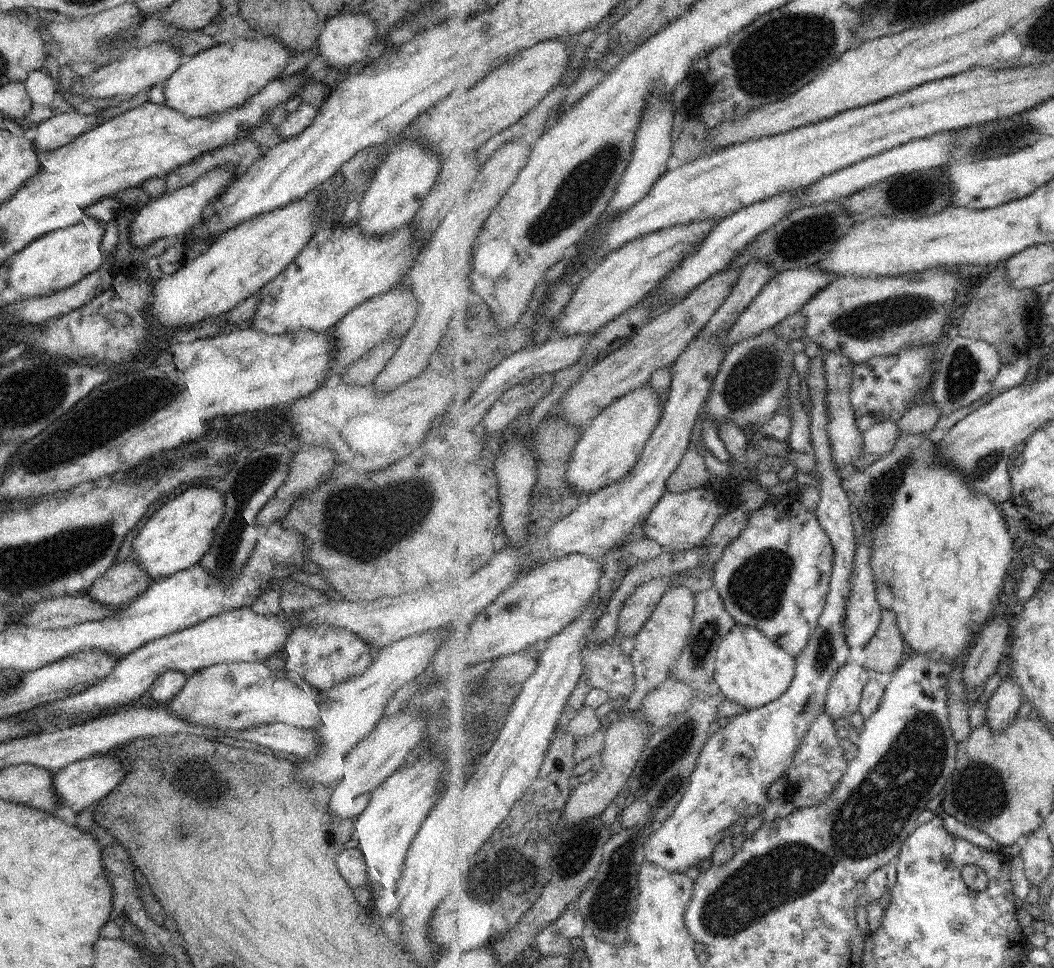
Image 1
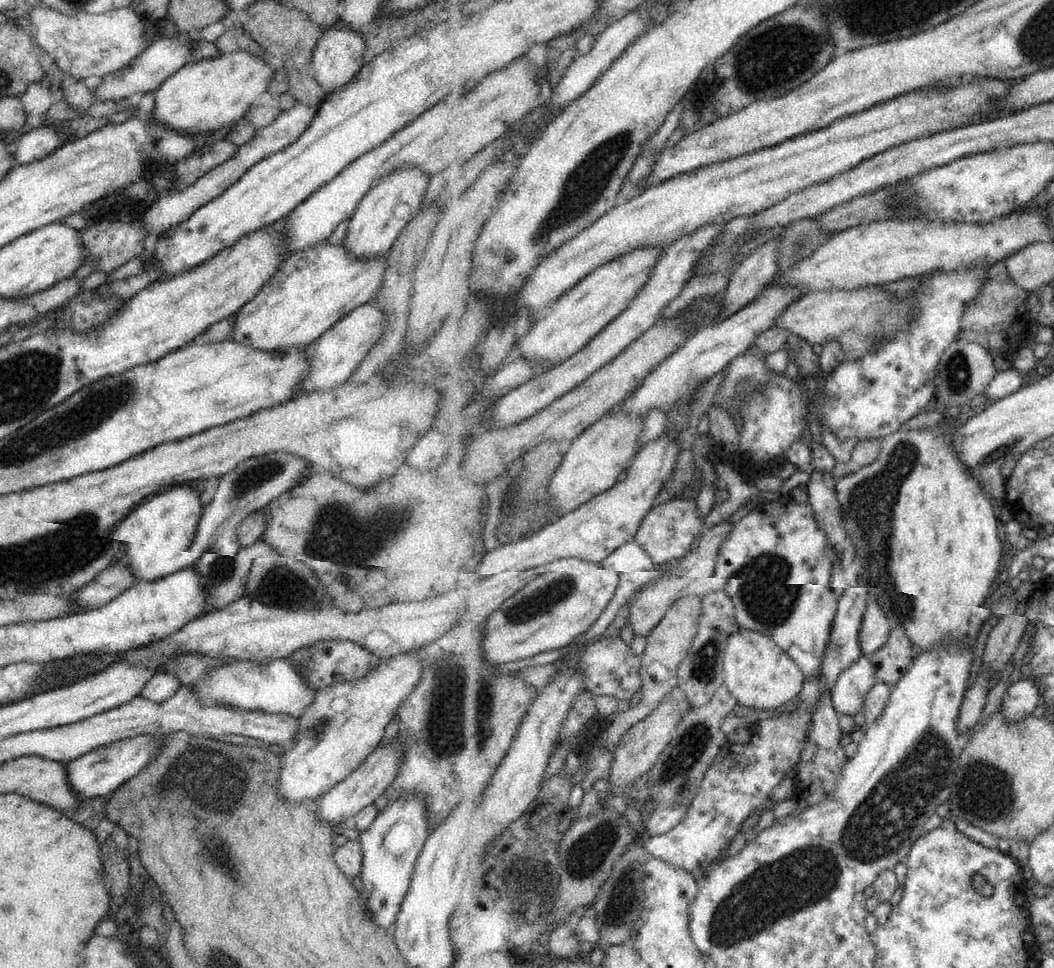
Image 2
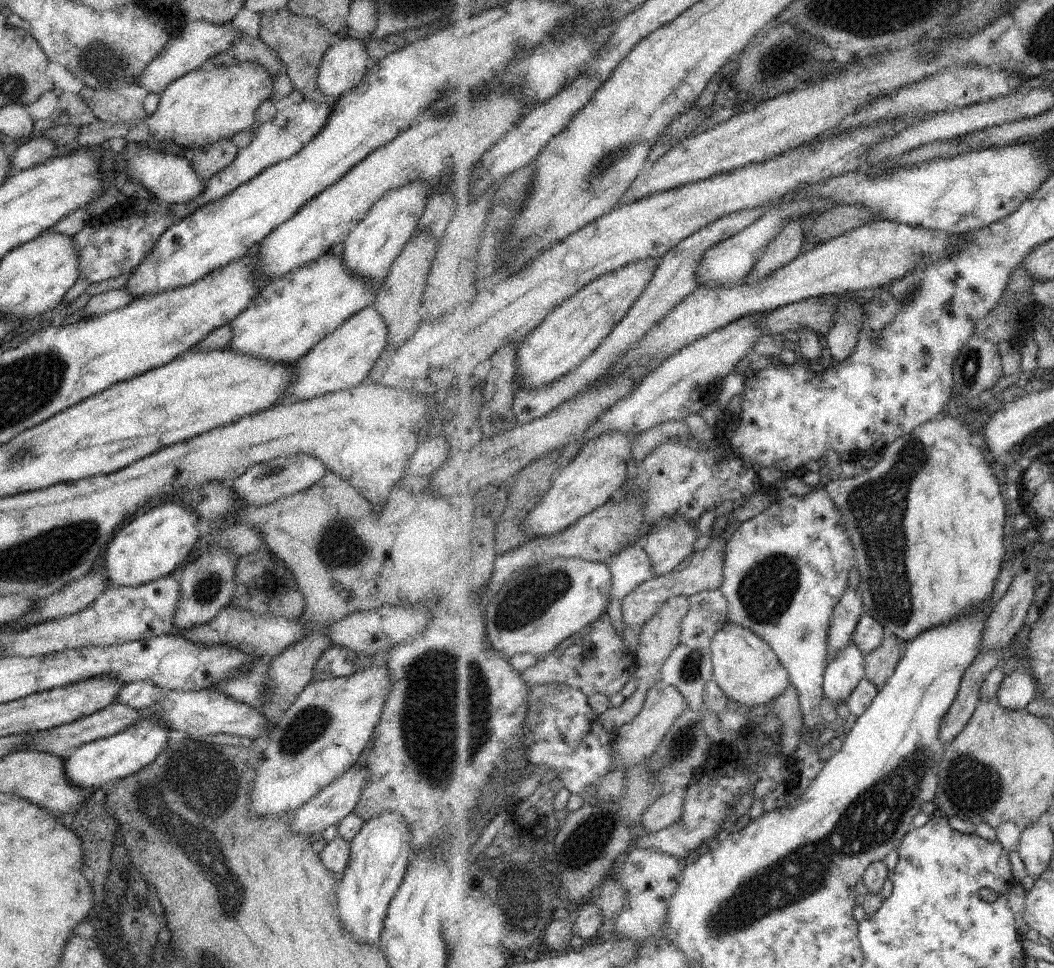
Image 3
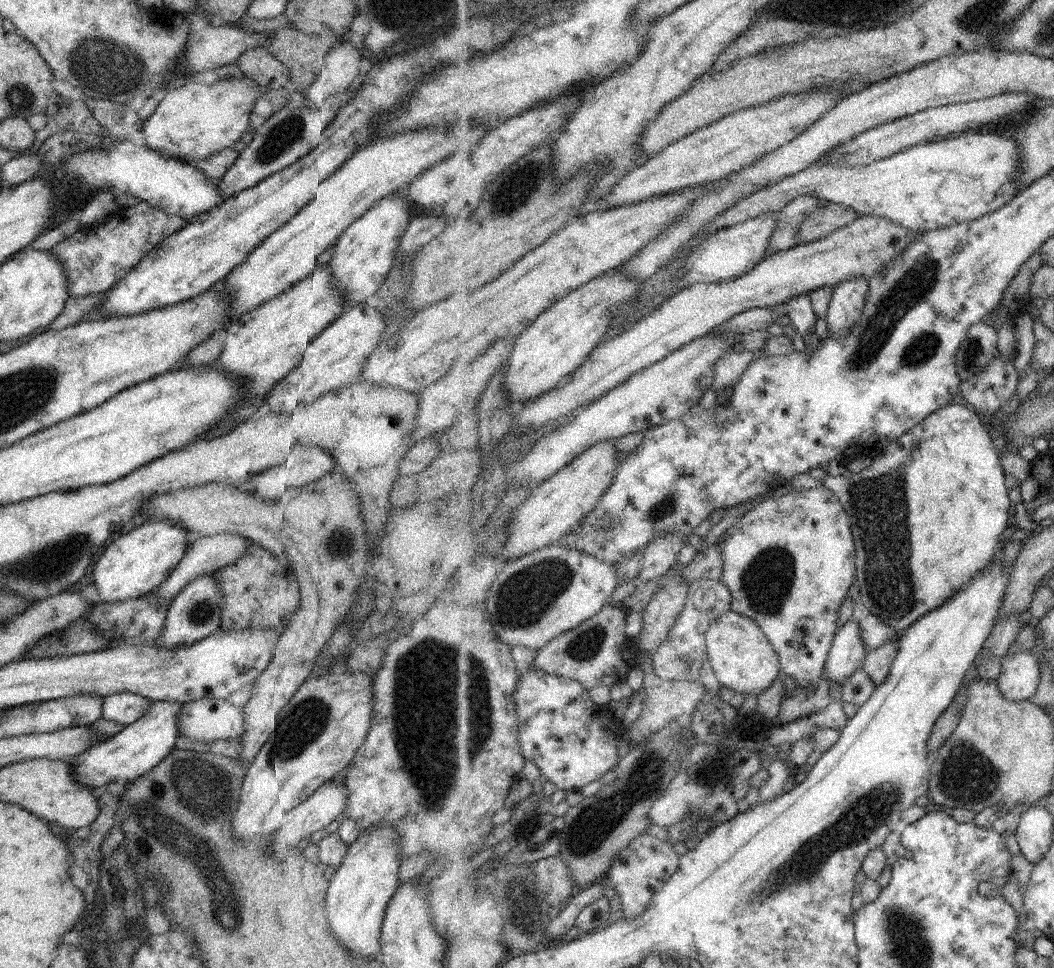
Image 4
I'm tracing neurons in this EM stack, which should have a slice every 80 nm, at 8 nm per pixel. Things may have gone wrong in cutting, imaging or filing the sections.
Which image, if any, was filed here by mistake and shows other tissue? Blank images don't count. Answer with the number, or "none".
none

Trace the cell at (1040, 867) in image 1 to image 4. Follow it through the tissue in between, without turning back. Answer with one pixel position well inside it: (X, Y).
(1036, 831)

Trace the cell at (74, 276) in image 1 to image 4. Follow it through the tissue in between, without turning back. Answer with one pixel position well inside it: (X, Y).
(26, 293)

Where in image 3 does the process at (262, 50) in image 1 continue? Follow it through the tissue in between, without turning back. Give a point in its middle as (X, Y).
(203, 106)

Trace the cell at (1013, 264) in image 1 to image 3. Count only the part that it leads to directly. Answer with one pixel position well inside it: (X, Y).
(1052, 262)

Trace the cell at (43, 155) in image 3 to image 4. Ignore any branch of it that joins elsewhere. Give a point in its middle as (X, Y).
(21, 168)

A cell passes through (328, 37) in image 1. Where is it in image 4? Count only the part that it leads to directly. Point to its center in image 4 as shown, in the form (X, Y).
(339, 69)

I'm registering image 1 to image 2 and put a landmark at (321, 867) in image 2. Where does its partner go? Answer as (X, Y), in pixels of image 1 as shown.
(316, 872)

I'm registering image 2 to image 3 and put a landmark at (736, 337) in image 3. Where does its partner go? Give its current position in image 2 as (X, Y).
(728, 336)

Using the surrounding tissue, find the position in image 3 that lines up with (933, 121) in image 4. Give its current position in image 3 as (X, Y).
(933, 127)

